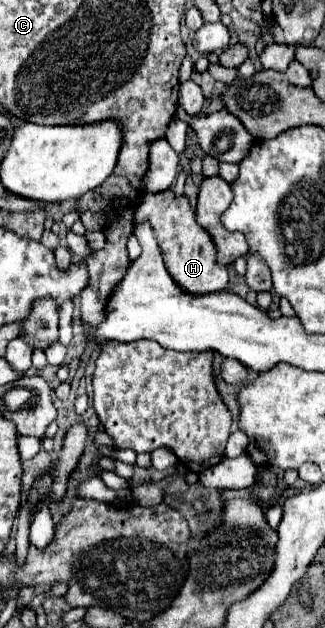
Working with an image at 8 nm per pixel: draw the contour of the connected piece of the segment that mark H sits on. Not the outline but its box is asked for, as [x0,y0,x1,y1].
[134,191,228,295]

